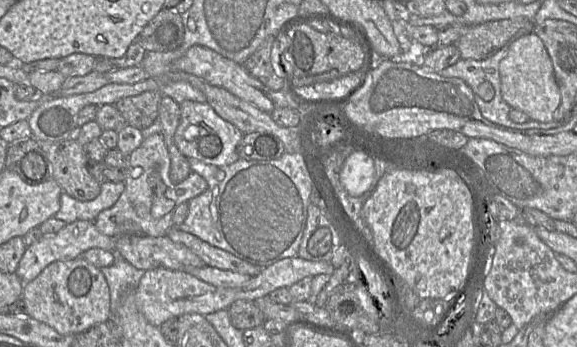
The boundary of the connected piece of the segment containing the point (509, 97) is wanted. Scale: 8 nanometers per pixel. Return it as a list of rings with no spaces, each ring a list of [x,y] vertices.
[[[534,32],[515,40],[509,46],[507,55],[499,63],[501,94],[513,109],[525,112],[532,120],[552,122],[561,94],[556,82],[552,61],[542,42]]]

